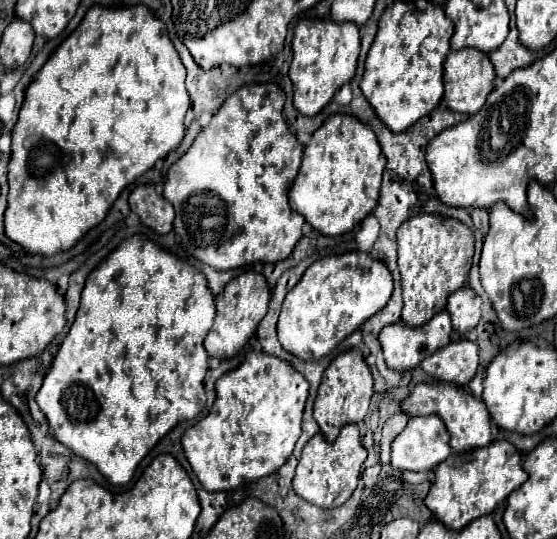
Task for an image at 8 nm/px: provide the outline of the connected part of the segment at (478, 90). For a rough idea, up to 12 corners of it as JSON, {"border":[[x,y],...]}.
{"border":[[450,51],[444,105],[478,113],[494,87],[486,53]]}

